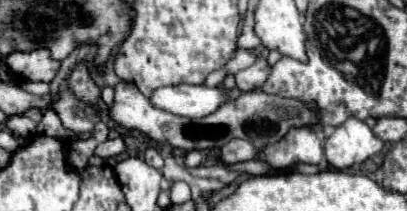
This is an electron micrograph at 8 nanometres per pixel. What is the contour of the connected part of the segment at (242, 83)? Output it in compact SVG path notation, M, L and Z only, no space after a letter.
M260 59L260 61L256 61L252 67L242 69L242 71L236 73L236 87L238 87L240 91L260 89L260 87L266 83L270 71L272 71L272 67L270 67L268 59Z

